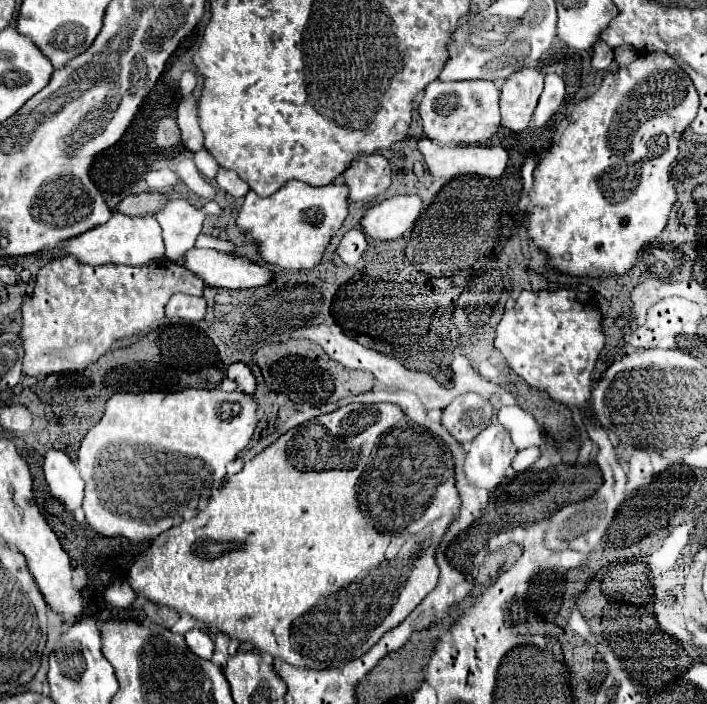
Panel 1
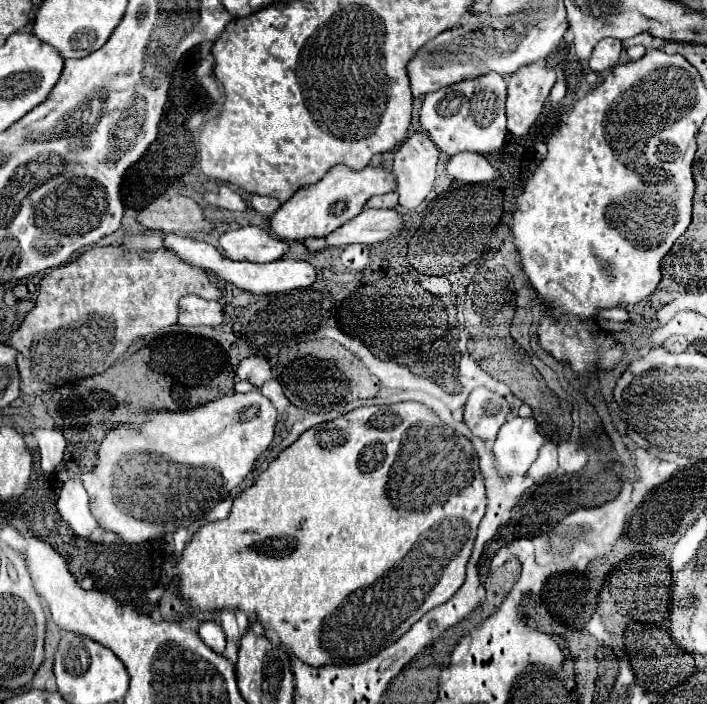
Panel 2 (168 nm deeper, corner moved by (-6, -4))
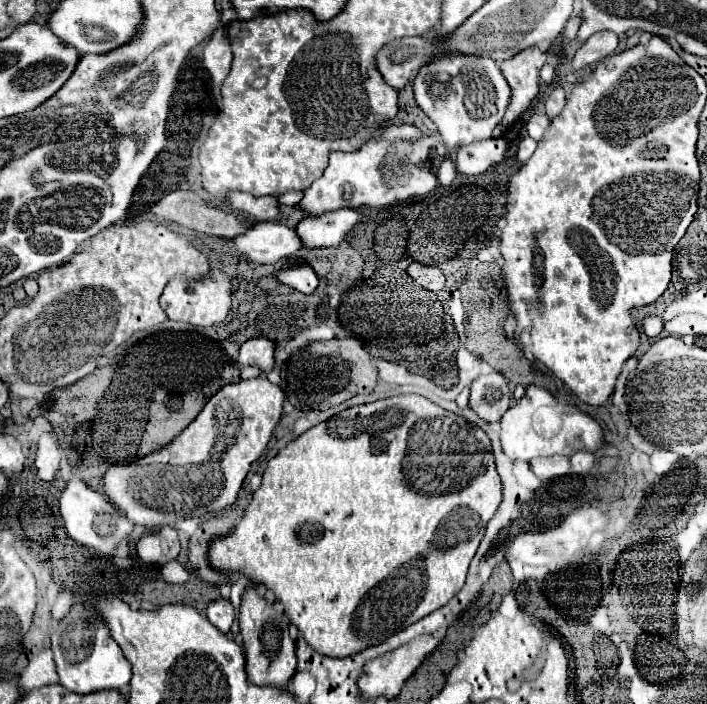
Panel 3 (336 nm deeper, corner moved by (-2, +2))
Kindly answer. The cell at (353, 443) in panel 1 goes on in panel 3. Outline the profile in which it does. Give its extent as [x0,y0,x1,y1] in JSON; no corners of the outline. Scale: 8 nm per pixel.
[208,395,502,657]

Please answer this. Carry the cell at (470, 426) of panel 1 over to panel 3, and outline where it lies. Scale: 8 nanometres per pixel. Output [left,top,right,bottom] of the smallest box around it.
[470,371,510,423]

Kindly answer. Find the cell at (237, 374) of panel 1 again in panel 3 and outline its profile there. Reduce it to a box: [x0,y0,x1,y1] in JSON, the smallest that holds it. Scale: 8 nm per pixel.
[238,337,274,373]

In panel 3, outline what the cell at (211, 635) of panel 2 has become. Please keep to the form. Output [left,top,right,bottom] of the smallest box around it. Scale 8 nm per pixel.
[206,599,236,633]

